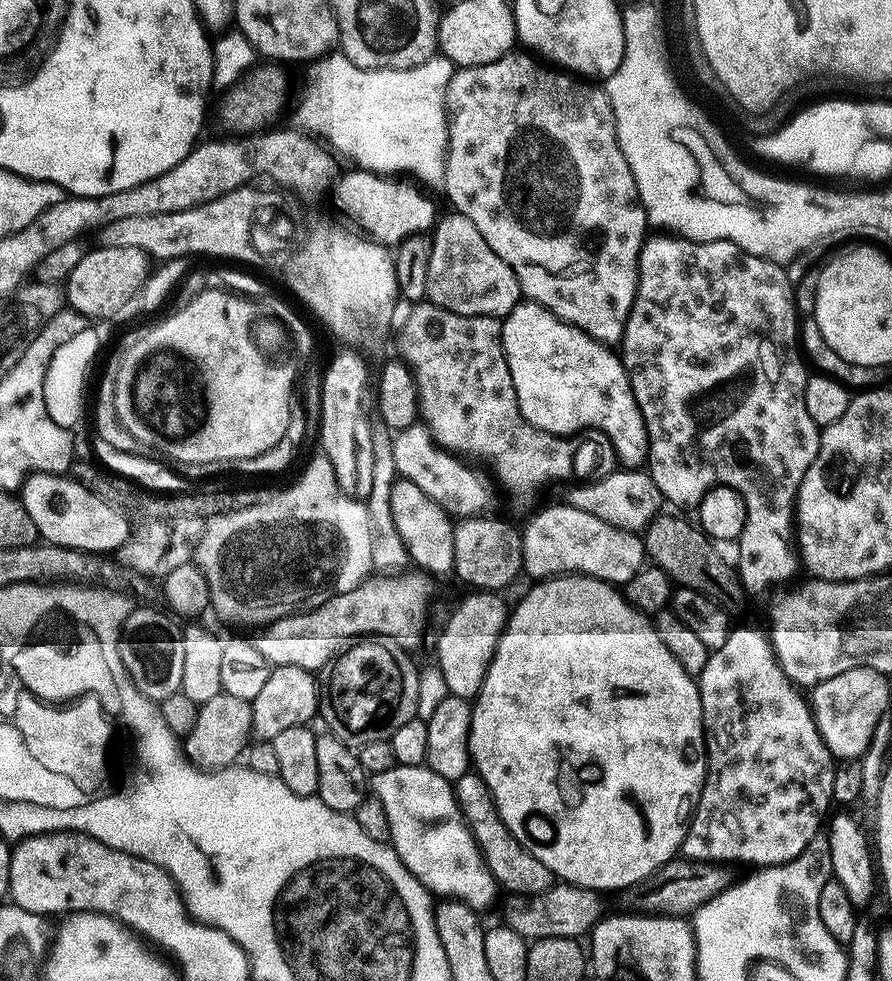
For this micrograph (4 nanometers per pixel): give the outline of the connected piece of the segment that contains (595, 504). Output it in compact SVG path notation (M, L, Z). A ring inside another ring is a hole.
M613 470L601 475L601 480L593 484L580 484L572 488L566 496L566 503L571 508L586 510L586 514L594 514L594 518L602 518L615 528L621 528L627 532L639 533L648 527L649 522L661 511L662 497L658 486L654 486L652 477L644 470Z

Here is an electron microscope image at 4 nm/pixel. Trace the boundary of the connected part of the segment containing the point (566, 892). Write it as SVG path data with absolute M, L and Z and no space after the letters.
M563 882L553 883L537 896L505 895L503 927L522 934L524 939L531 942L542 938L584 938L602 919L605 911L600 901L601 893L595 888L583 888L577 884Z

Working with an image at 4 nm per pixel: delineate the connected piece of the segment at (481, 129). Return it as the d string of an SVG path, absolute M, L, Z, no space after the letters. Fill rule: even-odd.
M524 50L507 52L502 58L489 64L479 64L473 68L457 67L453 71L452 81L448 87L448 159L444 162L442 192L448 195L451 207L455 211L470 218L470 222L478 226L478 234L482 234L482 238L490 242L490 250L494 250L494 254L498 254L498 258L502 258L502 262L506 262L506 266L514 270L521 293L531 303L541 304L559 320L581 328L598 343L616 346L623 341L624 324L628 320L632 303L636 301L636 287L640 281L640 252L644 248L650 225L648 213L644 211L644 206L640 202L634 174L622 154L616 137L616 123L607 91L603 87L595 88L592 84L595 83L577 78L567 71L557 70Z

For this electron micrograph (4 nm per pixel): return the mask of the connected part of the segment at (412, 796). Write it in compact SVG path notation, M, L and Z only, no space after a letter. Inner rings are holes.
M397 764L396 767L390 770L382 770L375 773L370 780L370 792L371 795L376 796L382 802L382 806L386 806L386 818L390 818L390 834L392 839L390 841L396 853L400 856L400 861L405 864L409 870L416 875L416 879L420 881L431 893L437 894L444 898L455 898L463 901L464 904L468 904L472 908L477 910L485 910L492 904L492 898L498 893L498 885L495 878L490 874L490 870L484 864L484 859L480 853L480 847L476 845L476 840L472 836L472 831L468 829L468 825L464 822L464 815L460 813L460 807L456 801L456 793L453 785L446 778L442 778L438 774L434 774L434 770L427 766L406 766L405 764Z

